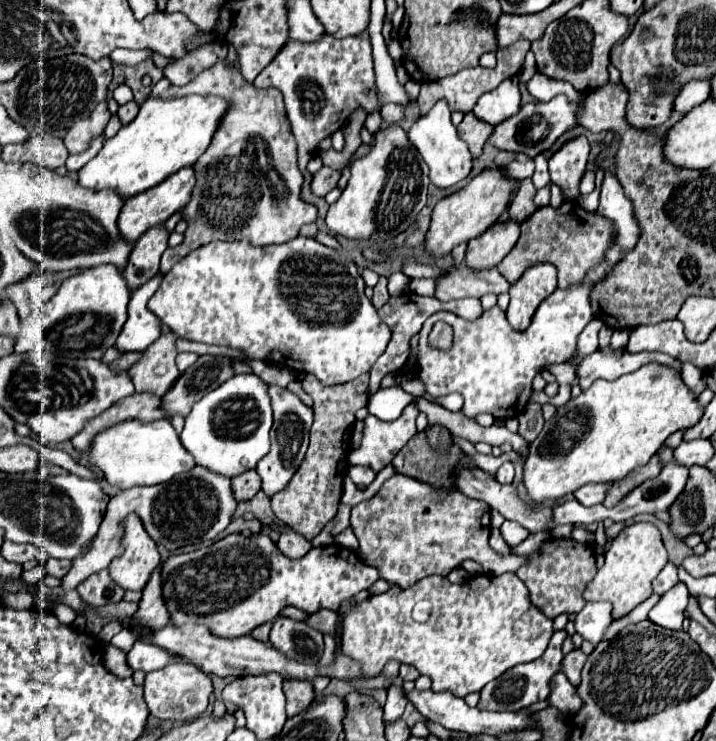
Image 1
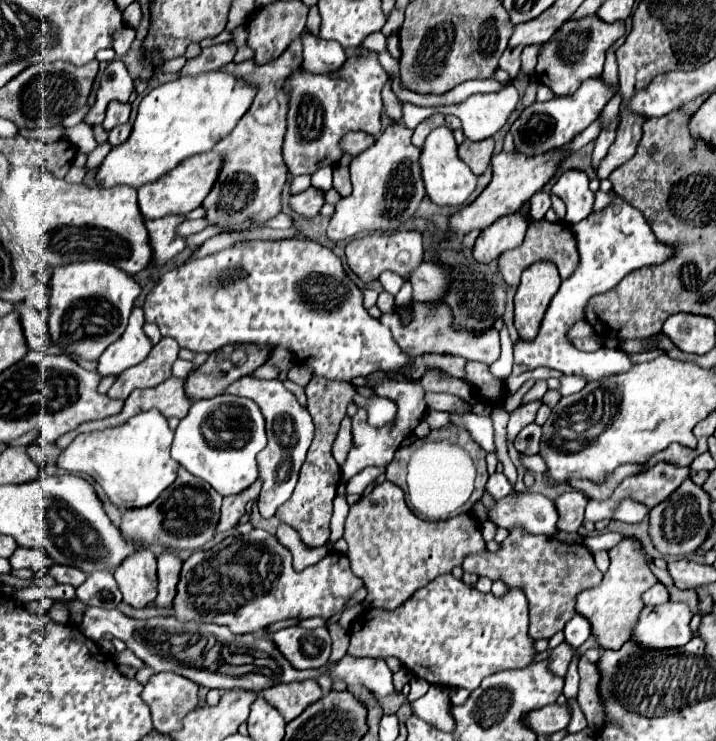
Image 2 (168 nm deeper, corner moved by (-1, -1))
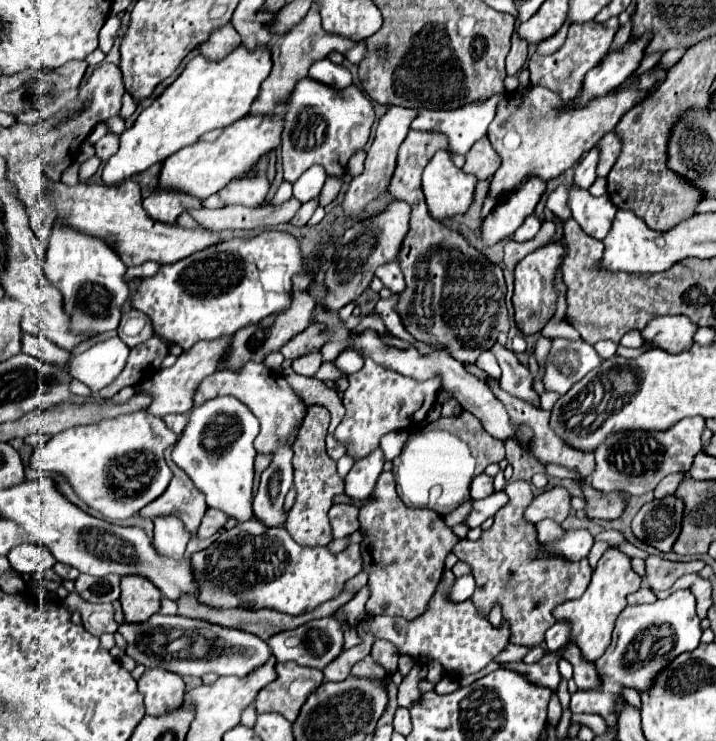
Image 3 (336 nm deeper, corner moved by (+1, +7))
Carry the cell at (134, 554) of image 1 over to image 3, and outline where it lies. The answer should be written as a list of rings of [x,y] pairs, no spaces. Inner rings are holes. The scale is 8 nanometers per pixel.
[[[122,577],[120,603],[124,609],[126,623],[146,623],[160,611],[160,591],[142,577]]]

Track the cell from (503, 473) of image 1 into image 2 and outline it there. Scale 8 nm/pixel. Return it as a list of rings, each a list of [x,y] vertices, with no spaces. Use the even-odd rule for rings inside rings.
[[[494,473],[494,475],[490,475],[490,479],[486,483],[486,491],[492,493],[494,499],[502,499],[512,493],[512,485],[504,473]]]

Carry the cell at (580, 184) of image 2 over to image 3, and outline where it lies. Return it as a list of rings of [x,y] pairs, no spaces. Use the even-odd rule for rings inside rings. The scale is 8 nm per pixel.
[[[572,187],[570,209],[572,209],[572,217],[586,235],[604,241],[606,233],[612,227],[612,219],[616,215],[616,207],[612,205],[608,195],[592,197],[588,191],[574,191]]]

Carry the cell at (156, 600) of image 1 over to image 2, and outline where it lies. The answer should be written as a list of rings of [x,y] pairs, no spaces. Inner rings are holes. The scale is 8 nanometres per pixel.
[[[164,553],[158,557],[158,595],[154,599],[156,609],[172,607],[180,567],[182,567],[182,561],[178,557],[174,557],[172,553]]]

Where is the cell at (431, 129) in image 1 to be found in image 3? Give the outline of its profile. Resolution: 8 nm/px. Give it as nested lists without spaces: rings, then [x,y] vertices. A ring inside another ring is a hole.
[[[438,151],[430,159],[430,163],[426,165],[424,175],[422,175],[422,191],[424,191],[430,215],[436,221],[452,219],[456,215],[466,215],[466,211],[470,209],[470,205],[474,201],[476,183],[478,183],[478,179],[474,179],[474,175],[466,175],[464,171],[454,167],[454,163],[452,163],[452,159],[450,159],[450,155],[446,151]]]

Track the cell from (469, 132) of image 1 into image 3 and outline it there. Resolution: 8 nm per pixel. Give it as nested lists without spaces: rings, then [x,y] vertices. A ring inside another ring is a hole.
[[[482,137],[482,139],[480,139],[478,143],[474,143],[474,147],[468,151],[464,171],[476,175],[476,177],[482,181],[482,179],[492,177],[498,167],[500,167],[500,157],[498,157],[498,153],[492,149],[490,141],[488,141],[486,137]]]

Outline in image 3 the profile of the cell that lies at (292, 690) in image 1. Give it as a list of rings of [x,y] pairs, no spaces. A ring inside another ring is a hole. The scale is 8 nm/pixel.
[[[284,663],[276,665],[278,679],[276,683],[266,685],[258,697],[256,697],[256,711],[258,713],[280,713],[288,721],[296,721],[302,705],[314,693],[324,677],[322,671],[300,667],[296,663]]]

